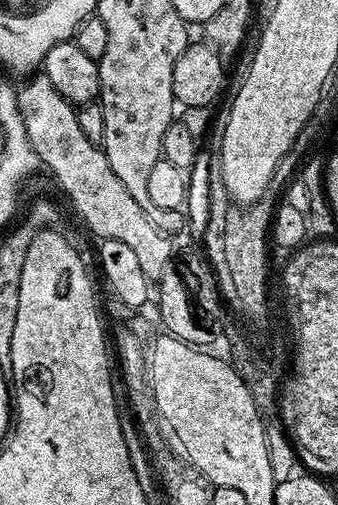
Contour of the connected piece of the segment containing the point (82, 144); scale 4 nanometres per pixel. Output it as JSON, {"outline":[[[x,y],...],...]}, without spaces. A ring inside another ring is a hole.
{"outline":[[[36,74],[24,83],[27,84],[23,88],[20,86],[17,91],[19,112],[21,121],[25,121],[25,129],[29,132],[29,145],[33,145],[40,164],[44,168],[48,167],[55,174],[60,189],[71,198],[76,213],[83,218],[84,225],[93,234],[99,235],[98,237],[103,239],[125,241],[125,245],[129,245],[129,249],[133,249],[133,254],[137,256],[137,262],[141,264],[141,270],[147,274],[148,280],[158,280],[163,266],[173,254],[173,247],[167,240],[170,238],[160,231],[157,225],[153,225],[153,221],[149,221],[149,217],[145,217],[145,209],[141,209],[141,205],[137,205],[137,201],[133,201],[129,189],[125,189],[125,185],[121,185],[121,177],[117,177],[117,173],[113,173],[113,169],[109,169],[109,161],[105,157],[102,146],[89,141],[89,137],[85,137],[85,133],[81,133],[76,108],[68,99],[61,97],[61,93],[57,93],[57,89],[53,89],[53,85],[47,80],[46,75]]]}

